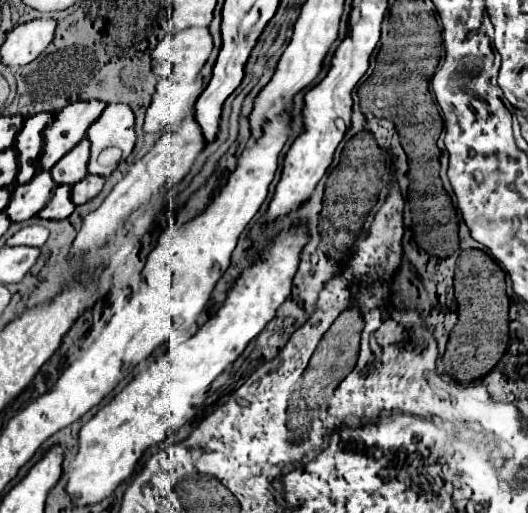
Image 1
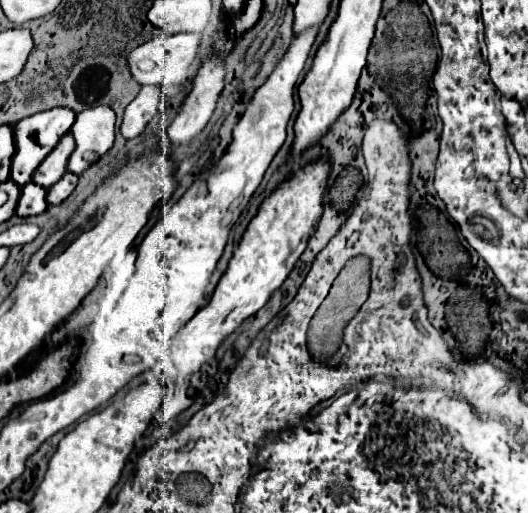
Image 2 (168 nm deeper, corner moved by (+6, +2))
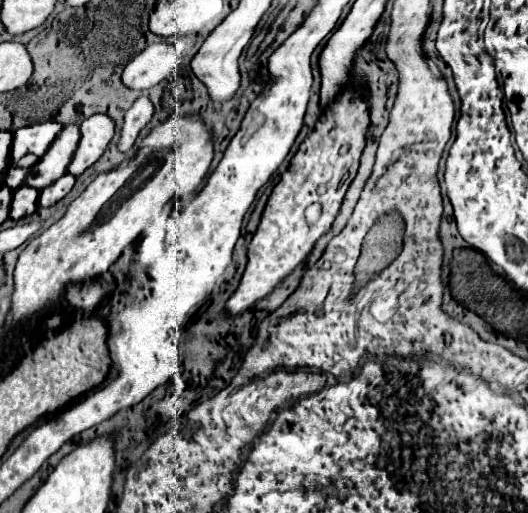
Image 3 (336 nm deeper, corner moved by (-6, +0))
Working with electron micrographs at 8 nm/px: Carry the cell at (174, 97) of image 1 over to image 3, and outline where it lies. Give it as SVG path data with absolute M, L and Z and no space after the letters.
M140 96L126 110L126 114L124 114L124 126L122 126L120 140L118 140L118 150L120 152L128 152L134 146L140 130L150 122L152 114L154 114L154 106L152 106L152 102L146 96Z

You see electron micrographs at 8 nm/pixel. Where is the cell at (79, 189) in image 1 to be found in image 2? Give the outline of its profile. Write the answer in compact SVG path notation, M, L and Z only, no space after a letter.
M66 172L60 182L56 182L52 188L48 188L48 204L62 204L78 186L78 176L72 172Z

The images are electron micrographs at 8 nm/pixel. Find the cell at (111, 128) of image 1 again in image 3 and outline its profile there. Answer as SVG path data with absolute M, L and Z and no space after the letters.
M94 114L80 124L80 134L76 154L68 164L68 172L72 176L82 174L104 154L114 136L114 122L106 114Z

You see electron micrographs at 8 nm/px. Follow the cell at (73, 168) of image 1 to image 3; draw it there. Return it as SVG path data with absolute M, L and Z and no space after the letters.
M68 124L60 130L60 134L56 136L56 142L52 142L52 146L46 150L46 154L40 158L40 162L36 162L36 166L32 166L32 174L28 174L26 178L26 186L32 186L36 190L42 190L46 186L50 186L52 182L56 182L68 168L76 148L80 142L80 130L76 124Z

